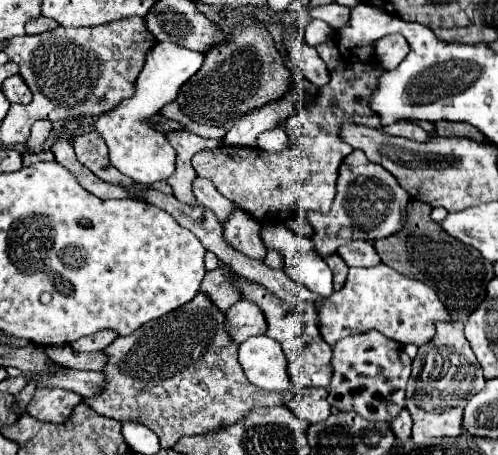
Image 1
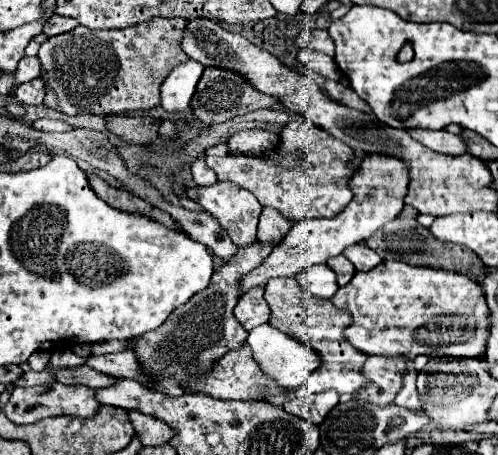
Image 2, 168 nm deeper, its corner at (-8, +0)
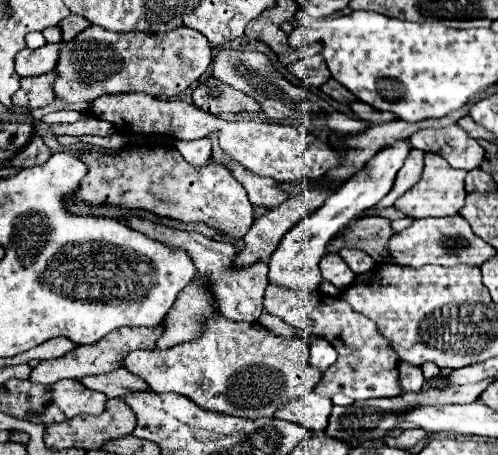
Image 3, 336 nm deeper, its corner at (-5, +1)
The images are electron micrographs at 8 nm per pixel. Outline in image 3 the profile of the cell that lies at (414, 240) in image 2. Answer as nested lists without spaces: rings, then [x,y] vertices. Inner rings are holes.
[[[371,216],[365,220],[357,220],[357,224],[353,224],[353,228],[349,230],[347,242],[337,240],[333,244],[329,244],[329,252],[339,252],[341,248],[357,248],[367,252],[371,258],[379,256],[379,264],[389,262],[389,240],[393,236],[393,228],[391,228],[391,220],[383,218],[383,216]]]

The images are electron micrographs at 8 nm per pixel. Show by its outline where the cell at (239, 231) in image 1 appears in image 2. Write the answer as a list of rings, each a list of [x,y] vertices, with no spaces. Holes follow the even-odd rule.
[[[216,181],[216,185],[208,185],[208,187],[188,187],[184,193],[188,199],[200,203],[230,235],[230,239],[244,247],[256,241],[256,227],[258,227],[258,217],[260,217],[260,203],[256,201],[256,197],[250,191],[244,191],[244,187],[234,185],[230,181]]]

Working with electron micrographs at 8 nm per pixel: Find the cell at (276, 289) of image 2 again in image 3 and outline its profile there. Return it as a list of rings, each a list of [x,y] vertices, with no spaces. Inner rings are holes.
[[[269,284],[265,290],[265,312],[279,316],[283,322],[297,326],[301,330],[313,332],[333,344],[339,354],[335,364],[327,368],[315,386],[315,394],[333,396],[337,392],[351,396],[353,400],[365,398],[389,398],[401,394],[397,382],[397,356],[381,336],[377,336],[377,326],[355,312],[345,300],[325,296],[323,292],[295,292],[277,284]]]

